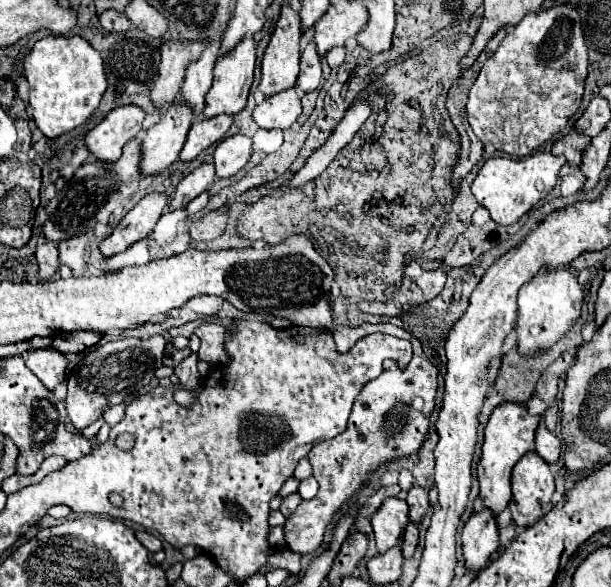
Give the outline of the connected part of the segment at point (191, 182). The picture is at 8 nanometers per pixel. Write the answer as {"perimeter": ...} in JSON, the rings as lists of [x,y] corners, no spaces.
{"perimeter":[[[203,163],[195,171],[191,171],[179,185],[171,199],[171,209],[181,209],[189,201],[193,201],[199,193],[207,191],[215,179],[215,167],[213,163]]]}

